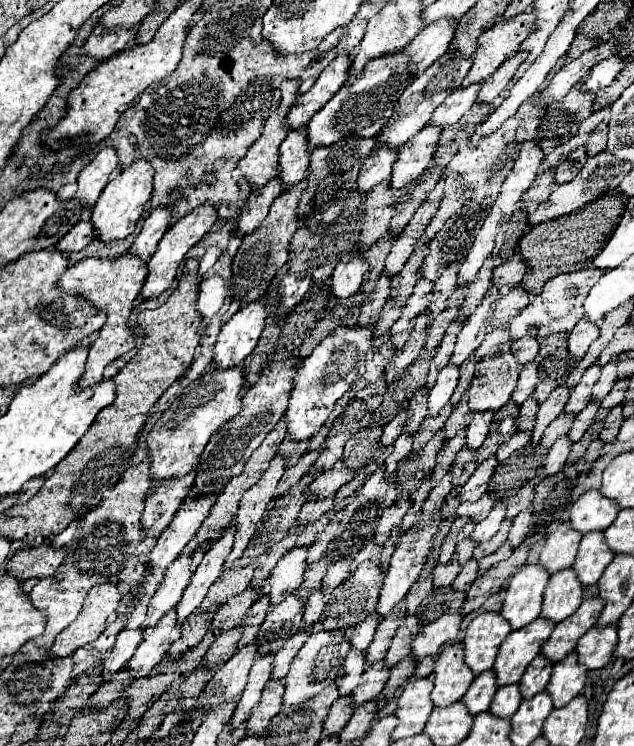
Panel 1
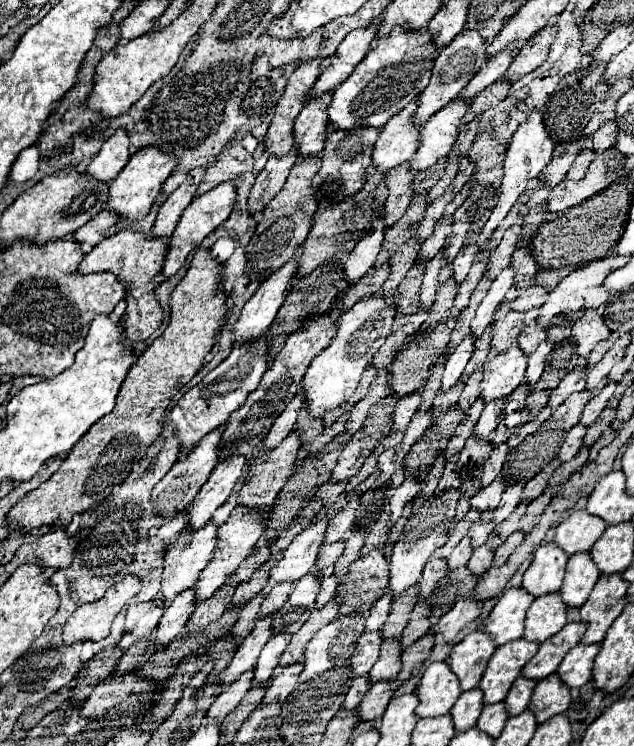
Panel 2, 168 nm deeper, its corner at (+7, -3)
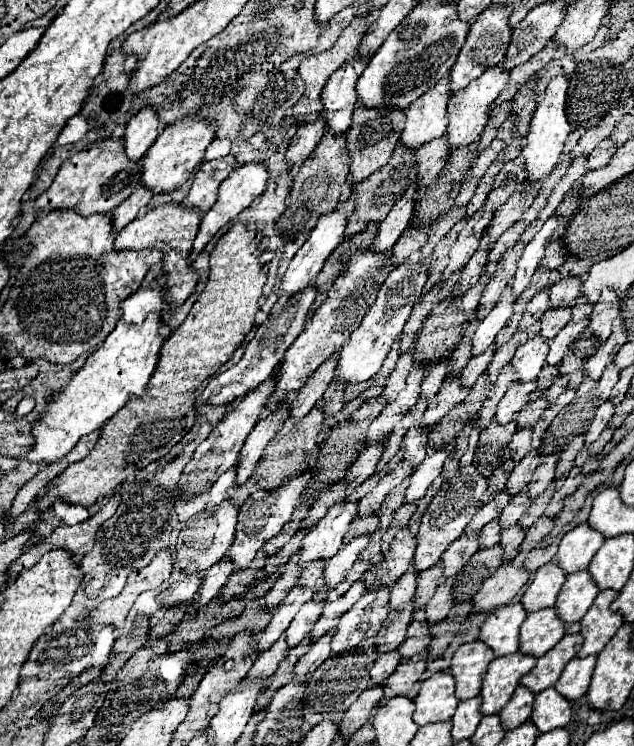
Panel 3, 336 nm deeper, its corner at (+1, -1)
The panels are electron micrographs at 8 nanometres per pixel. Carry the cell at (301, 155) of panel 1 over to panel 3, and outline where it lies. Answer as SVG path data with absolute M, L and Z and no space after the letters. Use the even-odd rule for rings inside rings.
M354 54L332 74L332 78L328 78L322 90L322 104L326 108L322 116L326 118L328 128L336 134L344 134L352 122L352 112L358 102L356 82L368 62L370 56Z

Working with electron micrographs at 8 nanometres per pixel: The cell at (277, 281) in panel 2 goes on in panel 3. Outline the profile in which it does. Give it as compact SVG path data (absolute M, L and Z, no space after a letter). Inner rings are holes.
M342 200L342 202L338 202L338 206L336 206L332 212L322 214L322 218L318 220L318 224L316 224L314 230L310 232L306 244L296 252L296 256L294 256L292 262L290 262L290 268L288 268L286 274L282 276L282 284L280 284L282 294L292 296L292 294L296 294L298 290L302 290L304 286L308 286L308 282L312 282L312 280L318 276L318 272L320 272L320 268L324 266L326 258L328 258L328 256L340 246L340 242L344 240L344 228L346 228L346 222L348 222L348 218L352 216L354 208L356 208L356 202L352 202L352 200Z

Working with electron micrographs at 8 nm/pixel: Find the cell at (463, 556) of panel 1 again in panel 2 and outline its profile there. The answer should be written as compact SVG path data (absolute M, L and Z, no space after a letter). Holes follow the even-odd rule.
M482 512L480 518L470 526L468 536L470 536L470 542L474 544L474 548L482 546L486 542L486 538L490 536L490 532L494 530L494 526L490 524L490 518L492 518L492 512Z

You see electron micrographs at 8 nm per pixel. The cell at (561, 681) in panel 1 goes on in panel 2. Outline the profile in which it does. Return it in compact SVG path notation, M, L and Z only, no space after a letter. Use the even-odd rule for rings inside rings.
M558 674L546 676L546 680L540 680L534 688L532 700L530 700L530 710L536 714L538 724L546 722L548 718L566 712L570 706L570 688L558 680Z

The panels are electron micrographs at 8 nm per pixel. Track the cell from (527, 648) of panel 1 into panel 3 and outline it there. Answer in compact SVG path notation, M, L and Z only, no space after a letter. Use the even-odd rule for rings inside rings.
M514 652L502 658L494 658L488 666L488 672L482 680L482 706L480 712L484 716L498 714L504 704L514 694L520 678L528 674L536 664L536 658L526 656L522 652Z

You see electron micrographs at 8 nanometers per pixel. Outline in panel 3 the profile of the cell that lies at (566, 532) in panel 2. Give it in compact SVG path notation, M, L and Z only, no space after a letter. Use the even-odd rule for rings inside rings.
M580 524L572 532L564 534L554 562L566 574L586 570L602 544L604 544L604 536L600 536L600 532L592 530L588 524Z

